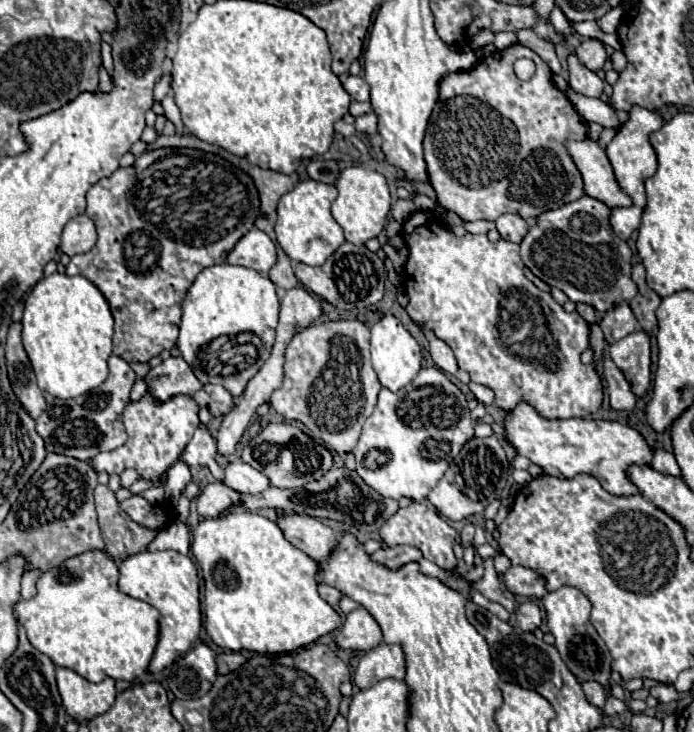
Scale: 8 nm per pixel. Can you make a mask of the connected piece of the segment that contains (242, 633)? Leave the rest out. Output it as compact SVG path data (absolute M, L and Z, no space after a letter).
M237 511L217 519L203 519L192 536L191 551L205 579L205 629L219 647L269 655L291 653L341 627L339 613L317 593L319 563L291 545L275 521Z

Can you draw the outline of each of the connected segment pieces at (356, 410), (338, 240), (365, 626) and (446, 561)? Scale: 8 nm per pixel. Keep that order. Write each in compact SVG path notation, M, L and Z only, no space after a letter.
M325 321L297 333L287 347L285 379L279 391L271 397L271 407L285 419L303 423L309 431L321 435L323 443L335 453L347 453L357 445L365 419L373 413L381 383L369 359L369 329L361 321Z
M313 179L297 183L289 193L279 199L277 205L277 241L281 249L299 263L305 265L323 265L329 255L345 241L341 225L331 215L331 203L337 197L335 185L325 185Z
M359 607L351 613L347 613L345 625L337 635L337 645L341 649L353 649L353 651L369 651L383 643L383 633L379 623L373 619L373 615Z
M413 501L409 507L399 509L379 531L381 541L387 547L397 547L397 545L411 545L417 547L425 559L433 561L439 567L445 569L457 569L457 557L453 553L453 543L459 537L457 529L443 517L439 517L439 513L431 507L427 507L425 503L417 503Z

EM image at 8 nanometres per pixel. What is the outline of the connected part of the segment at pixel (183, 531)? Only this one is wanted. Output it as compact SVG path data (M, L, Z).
M175 523L175 525L169 525L169 529L163 529L155 541L149 545L151 551L157 551L157 549L175 549L183 555L189 553L189 529L187 525L183 523Z

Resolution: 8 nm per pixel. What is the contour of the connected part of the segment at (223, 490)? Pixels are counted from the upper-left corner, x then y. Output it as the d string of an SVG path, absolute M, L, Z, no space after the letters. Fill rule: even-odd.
M209 483L197 497L197 511L203 517L217 517L231 507L239 507L241 503L241 493L235 489L229 489L223 483Z

